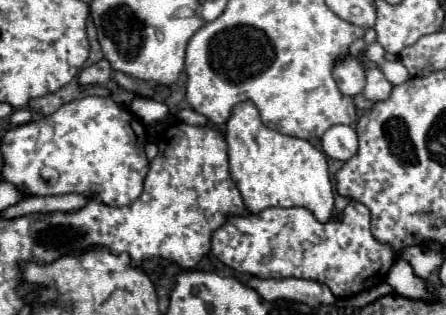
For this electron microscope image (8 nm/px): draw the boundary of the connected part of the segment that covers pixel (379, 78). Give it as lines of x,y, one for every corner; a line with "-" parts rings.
368,67
366,69
366,87
364,87
364,97
370,101
384,101
392,91
392,85
388,79
382,75
378,67

